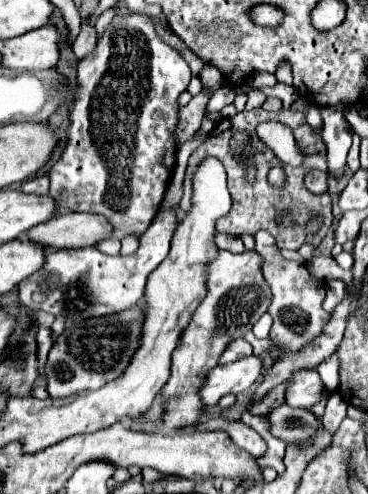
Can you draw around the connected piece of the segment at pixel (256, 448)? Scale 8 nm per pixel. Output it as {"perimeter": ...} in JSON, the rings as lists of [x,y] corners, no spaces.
{"perimeter":[[[217,418],[217,420],[207,420],[203,422],[201,426],[197,426],[199,430],[205,430],[205,428],[225,428],[229,432],[229,436],[233,436],[233,442],[237,446],[241,446],[243,450],[247,450],[249,454],[255,454],[255,458],[263,456],[267,446],[265,446],[265,440],[249,426],[245,426],[243,422],[229,422],[229,420],[223,420],[223,418]]]}

